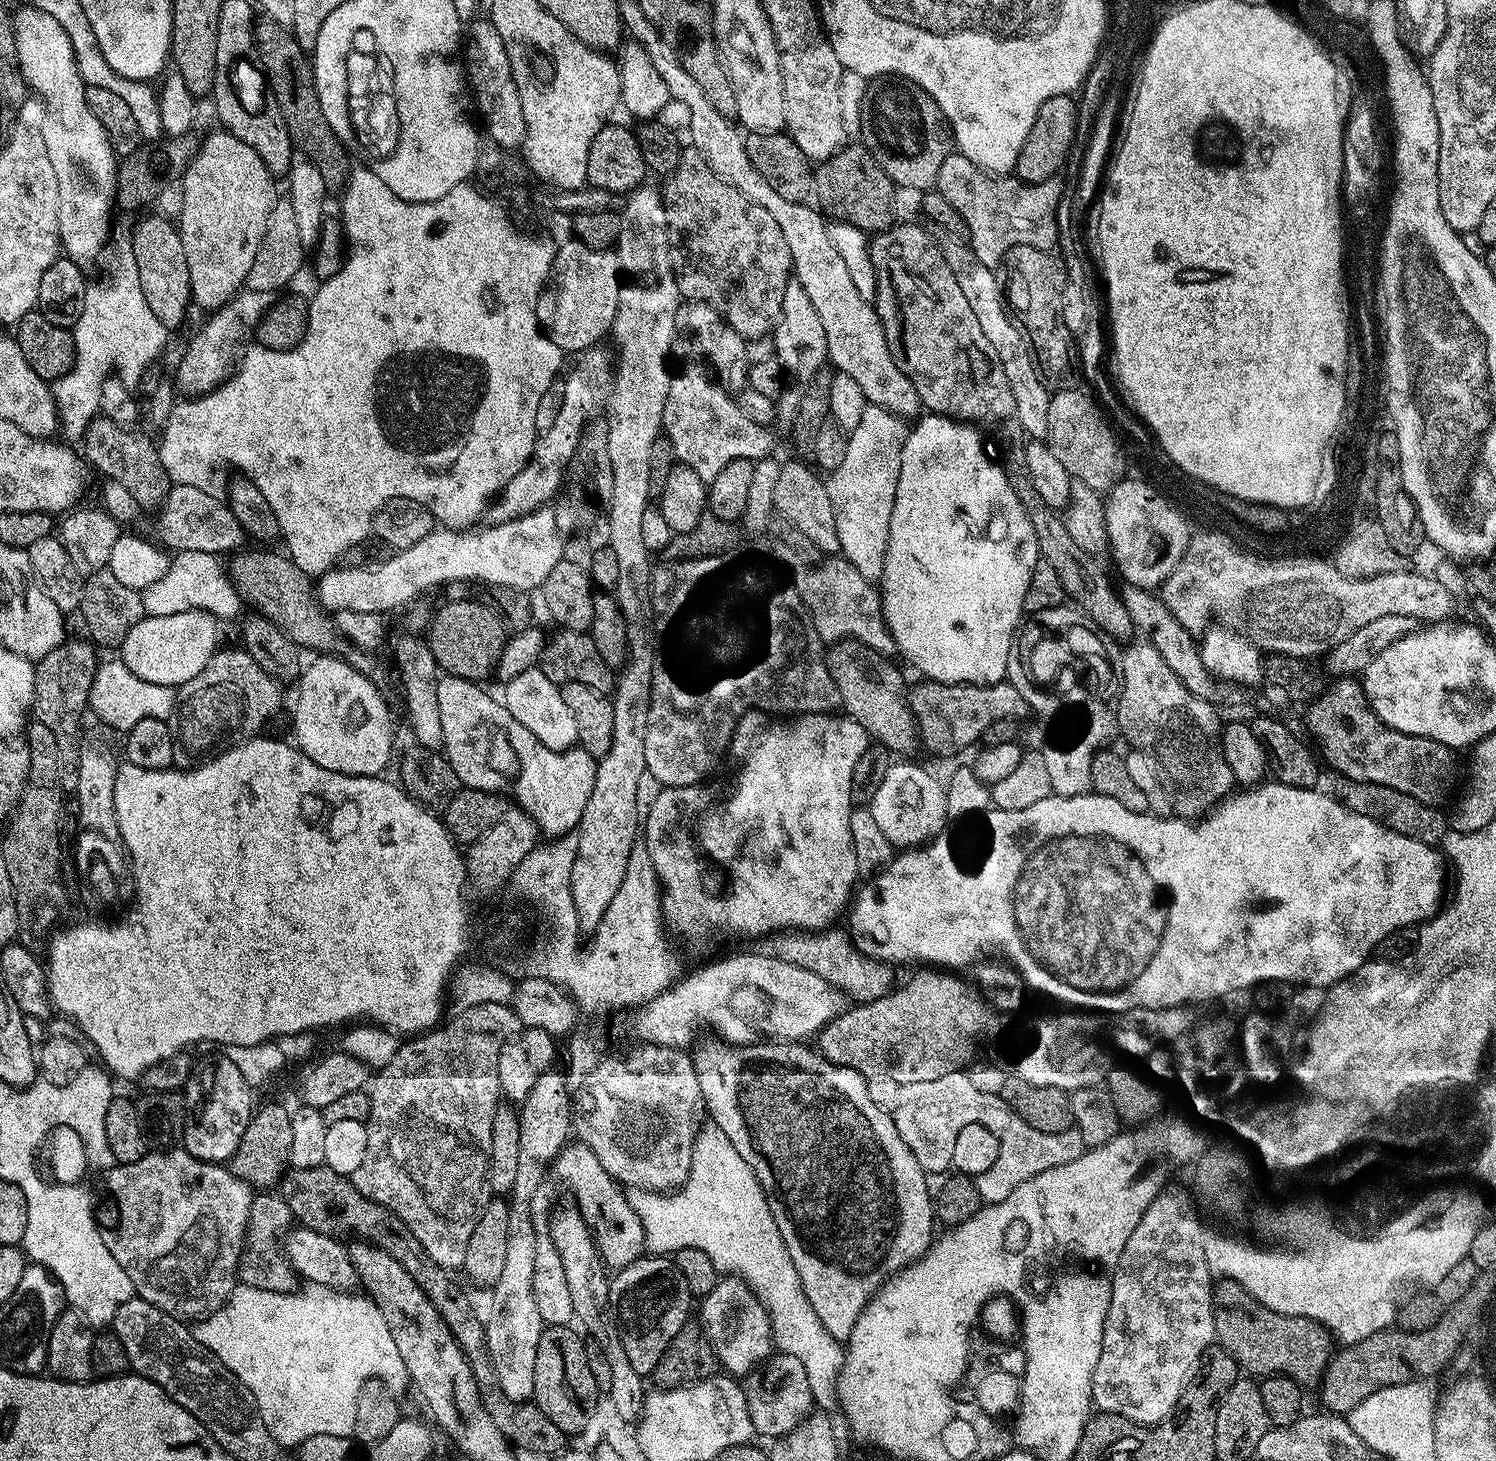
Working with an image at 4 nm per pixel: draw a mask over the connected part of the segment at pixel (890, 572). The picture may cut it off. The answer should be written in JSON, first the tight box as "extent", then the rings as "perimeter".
{"extent":[878,414,1041,684],"perimeter":[[[935,414],[921,415],[915,424],[904,440],[902,466],[898,470],[898,486],[894,494],[894,510],[890,514],[884,576],[878,581],[880,603],[884,606],[884,623],[888,625],[893,645],[897,649],[900,647],[901,654],[921,672],[921,677],[937,680],[939,684],[999,684],[1008,675],[1008,655],[1012,649],[1012,637],[1017,635],[1014,625],[1017,624],[1021,608],[1020,596],[1026,594],[1030,586],[1030,574],[1034,574],[1034,566],[1041,559],[1038,538],[1034,534],[1034,526],[1030,526],[1030,518],[1026,518],[1026,510],[1022,510],[1022,502],[1018,502],[1018,494],[1010,490],[1010,482],[1003,467],[984,453],[984,444],[975,427],[957,422],[951,416]]]}

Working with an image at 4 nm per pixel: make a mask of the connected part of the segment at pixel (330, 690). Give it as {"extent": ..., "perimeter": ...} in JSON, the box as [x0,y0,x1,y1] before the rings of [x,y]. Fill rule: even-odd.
{"extent":[292,654,394,776],"perimeter":[[[320,654],[315,657],[316,661],[312,665],[303,669],[302,675],[299,677],[298,686],[300,693],[296,696],[296,713],[292,716],[292,728],[296,731],[296,740],[294,744],[299,751],[305,752],[311,760],[318,762],[318,766],[322,766],[326,770],[334,770],[338,774],[350,774],[351,776],[380,776],[383,768],[388,763],[393,763],[394,752],[392,756],[392,716],[388,713],[388,704],[384,701],[382,693],[376,689],[376,684],[371,675],[359,672],[354,666],[347,664],[346,661],[340,659],[335,654]]]}

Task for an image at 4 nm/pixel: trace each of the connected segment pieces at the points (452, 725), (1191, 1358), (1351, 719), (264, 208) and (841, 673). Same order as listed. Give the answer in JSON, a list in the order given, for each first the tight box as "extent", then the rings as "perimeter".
[{"extent":[437,674,597,837],"perimeter":[[[447,674],[437,679],[438,711],[442,713],[443,755],[448,757],[461,785],[513,796],[515,803],[545,837],[564,836],[579,825],[582,810],[594,790],[597,757],[585,748],[552,752],[499,699],[483,692],[475,680]]]},{"extent":[1092,1186,1216,1425],"perimeter":[[[1166,1186],[1150,1202],[1146,1214],[1142,1214],[1142,1222],[1138,1222],[1138,1227],[1134,1229],[1134,1234],[1126,1238],[1126,1250],[1122,1250],[1122,1258],[1112,1275],[1112,1293],[1110,1294],[1110,1306],[1106,1314],[1104,1323],[1104,1333],[1102,1334],[1102,1354],[1098,1358],[1098,1366],[1094,1366],[1094,1378],[1092,1379],[1092,1402],[1100,1412],[1109,1412],[1125,1416],[1135,1424],[1153,1425],[1168,1419],[1176,1410],[1176,1403],[1182,1398],[1186,1386],[1196,1377],[1196,1372],[1200,1368],[1200,1360],[1205,1352],[1213,1347],[1216,1331],[1214,1330],[1214,1310],[1212,1309],[1212,1285],[1214,1277],[1212,1271],[1208,1269],[1206,1262],[1206,1250],[1204,1249],[1204,1238],[1206,1228],[1200,1225],[1200,1216],[1196,1213],[1196,1208],[1192,1205],[1192,1196],[1184,1188],[1172,1188]]]},{"extent":[1308,678,1457,805],"perimeter":[[[1336,678],[1331,683],[1320,697],[1317,695],[1311,701],[1313,704],[1308,708],[1308,728],[1312,731],[1313,738],[1320,743],[1318,752],[1323,763],[1331,771],[1340,772],[1346,778],[1402,790],[1402,794],[1410,794],[1410,798],[1418,798],[1418,802],[1423,804],[1443,805],[1443,800],[1451,794],[1452,787],[1456,784],[1457,753],[1442,742],[1431,740],[1429,736],[1404,734],[1383,724],[1375,710],[1368,705],[1363,683],[1359,679]]]},{"extent":[178,130,278,310],"perimeter":[[[217,130],[203,137],[200,153],[190,162],[182,177],[184,193],[180,196],[178,219],[182,254],[186,254],[186,266],[190,270],[195,307],[207,310],[222,308],[247,285],[250,266],[254,266],[254,258],[258,258],[258,250],[266,234],[270,210],[274,210],[278,199],[276,184],[272,180],[275,180],[273,173],[268,171],[262,158],[258,158],[256,151],[232,132]]]},{"extent":[826,639,918,754],"perimeter":[[[850,639],[835,641],[826,652],[828,673],[834,686],[838,686],[840,708],[851,720],[858,722],[858,726],[862,726],[875,743],[897,754],[917,747],[918,733],[907,699],[902,698],[906,683],[888,658],[885,653],[876,652],[860,640]]]}]

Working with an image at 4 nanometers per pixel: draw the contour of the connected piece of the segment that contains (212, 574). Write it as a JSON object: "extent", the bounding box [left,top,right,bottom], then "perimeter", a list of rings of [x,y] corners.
{"extent":[140,551,242,620],"perimeter":[[[206,551],[176,552],[169,563],[167,574],[141,589],[140,601],[145,615],[165,617],[169,614],[202,611],[218,620],[234,617],[242,609],[242,601],[227,571],[217,560],[213,553]]]}

